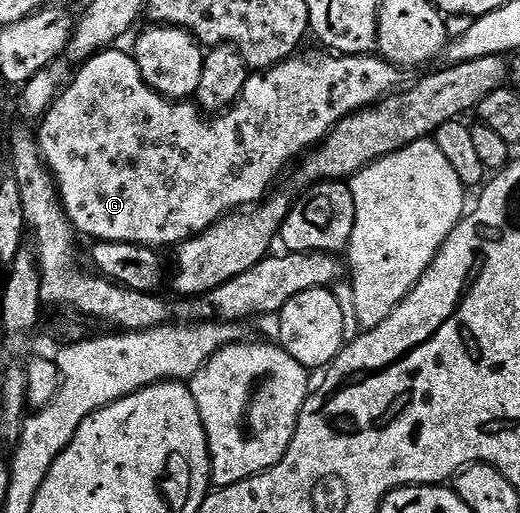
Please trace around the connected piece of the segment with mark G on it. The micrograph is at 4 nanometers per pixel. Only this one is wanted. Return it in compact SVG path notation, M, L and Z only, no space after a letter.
M111 48L77 67L69 86L63 90L61 96L52 104L36 130L38 146L42 150L42 159L50 167L54 181L58 183L58 194L62 197L62 207L66 210L66 219L74 225L79 235L87 234L94 242L127 242L137 246L163 248L162 246L177 247L180 242L187 242L197 234L203 234L208 227L216 224L227 214L233 214L243 208L253 207L263 201L275 189L274 181L286 170L289 162L297 163L311 148L319 145L333 132L336 124L350 114L372 106L382 101L387 94L395 93L396 88L403 85L403 71L381 56L369 54L347 54L345 56L326 56L330 58L302 58L295 56L285 62L276 64L271 70L259 70L251 73L249 80L244 84L244 92L229 110L217 115L211 121L203 115L197 105L190 100L171 100L158 94L140 76L140 68L136 64L133 53L126 54L122 48Z

